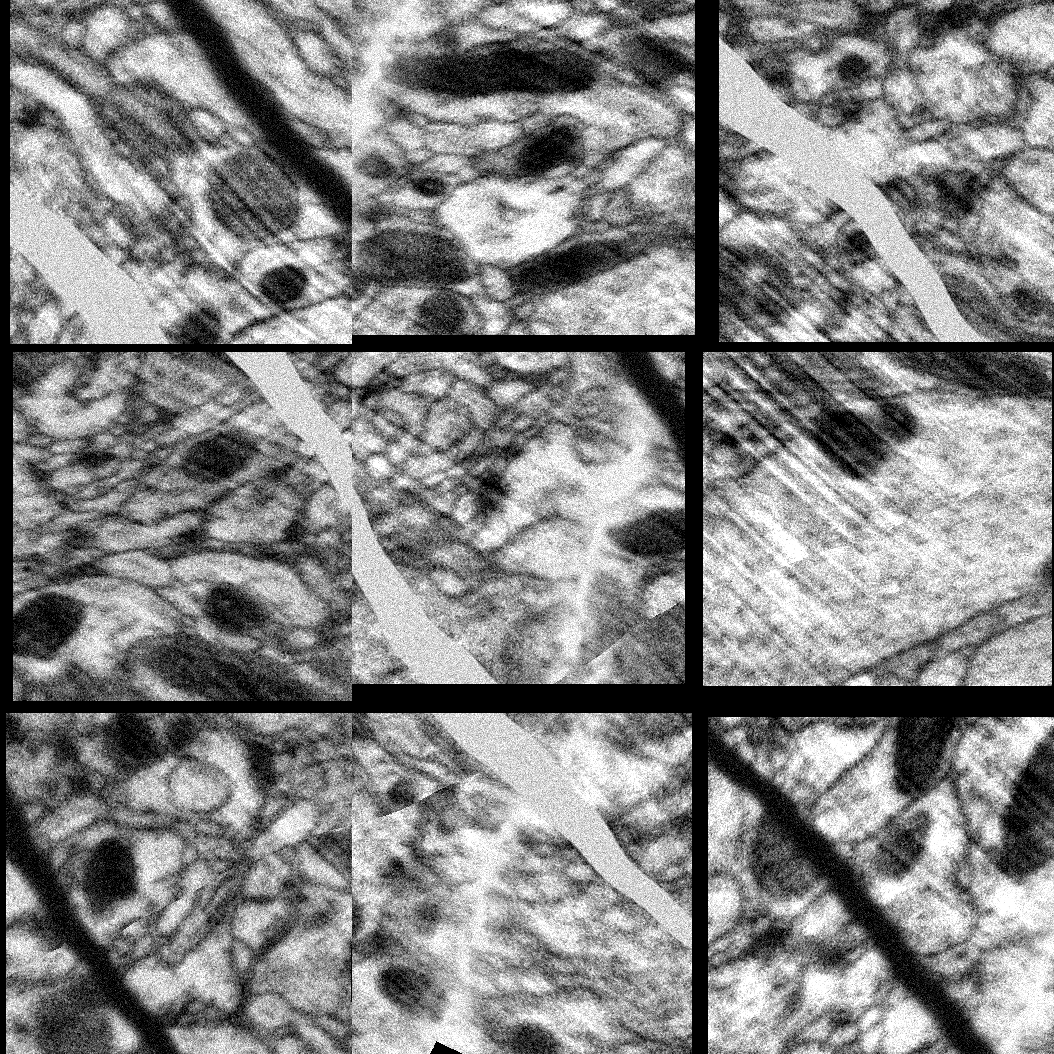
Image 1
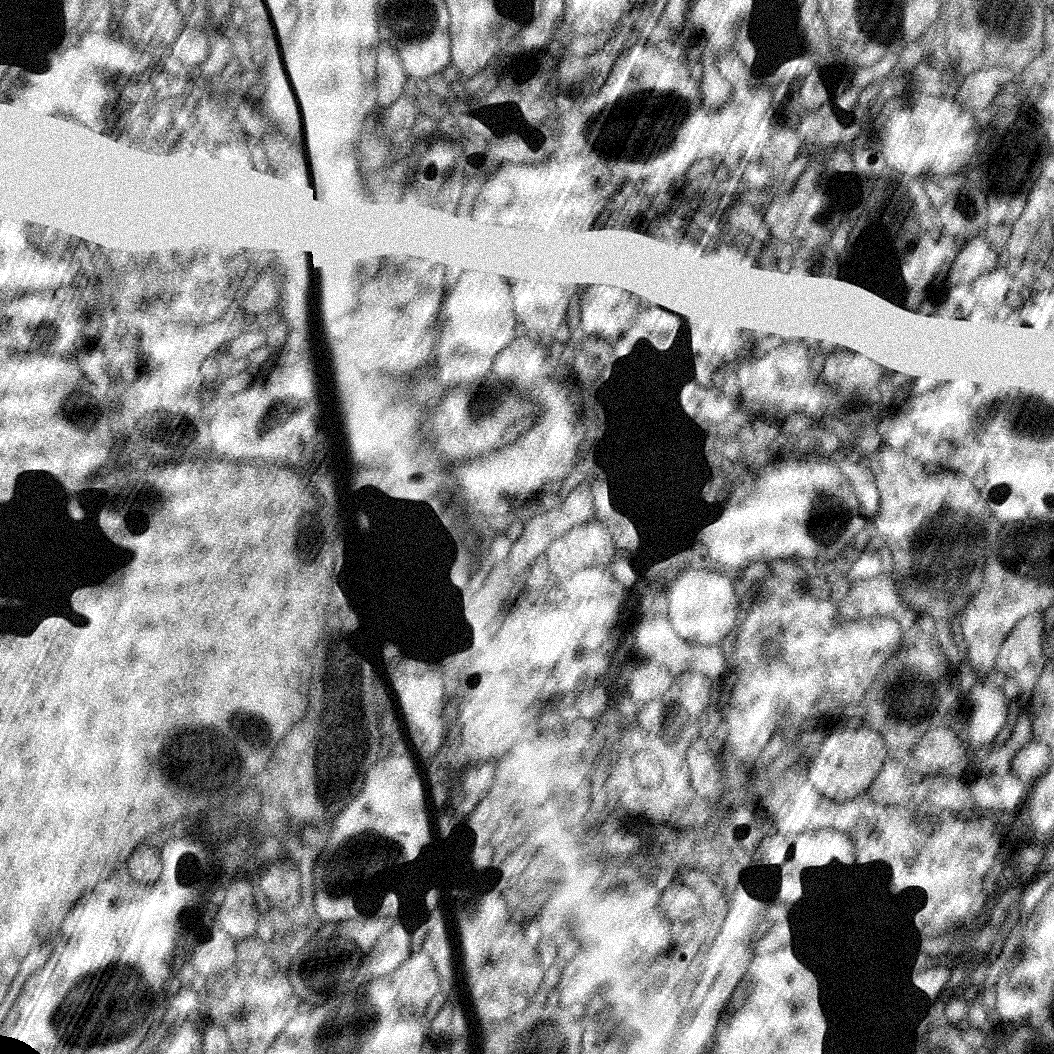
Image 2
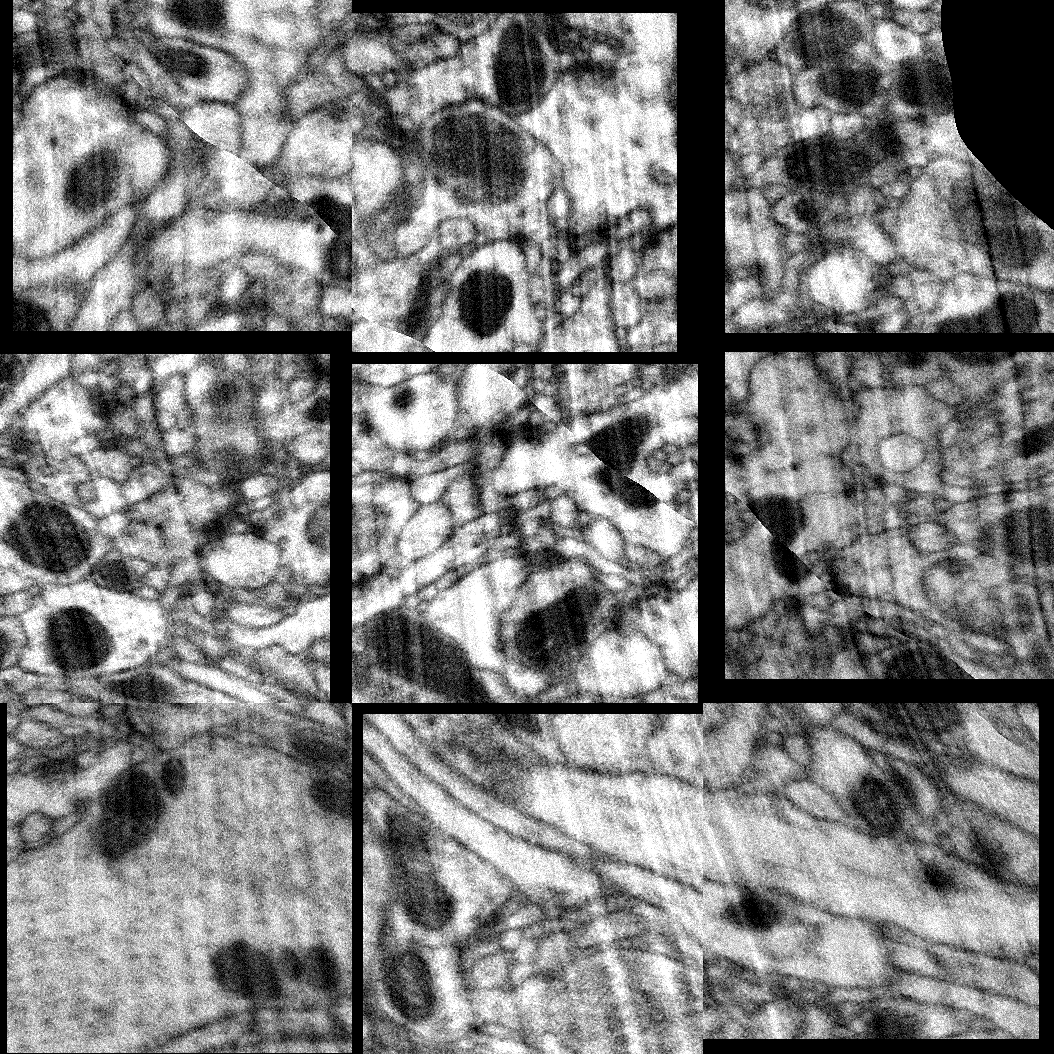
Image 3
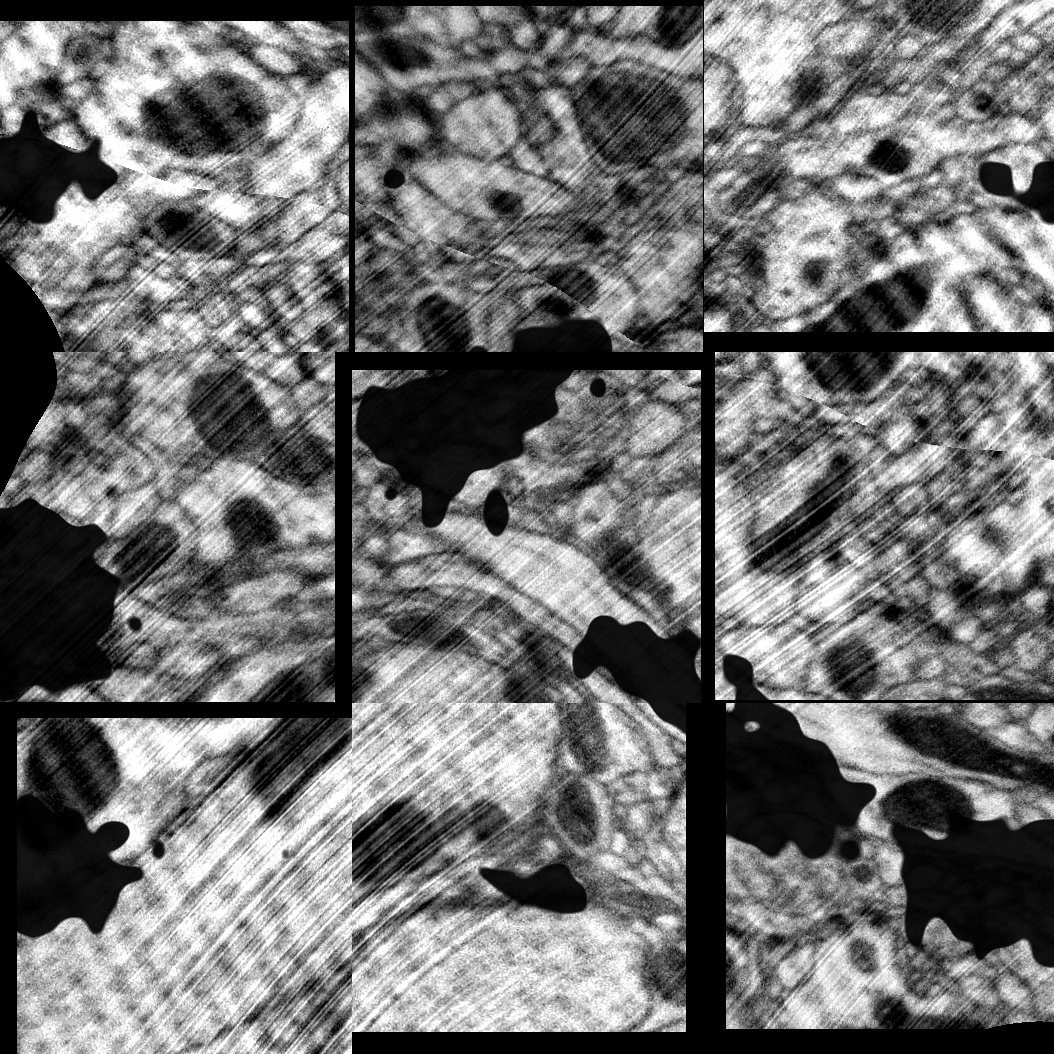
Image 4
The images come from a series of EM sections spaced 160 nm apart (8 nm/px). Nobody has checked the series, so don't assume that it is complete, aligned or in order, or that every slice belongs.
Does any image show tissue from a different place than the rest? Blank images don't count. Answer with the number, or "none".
none

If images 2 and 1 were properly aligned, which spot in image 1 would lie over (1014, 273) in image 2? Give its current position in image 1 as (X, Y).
(390, 144)

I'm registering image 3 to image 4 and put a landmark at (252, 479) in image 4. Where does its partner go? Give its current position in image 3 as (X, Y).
(78, 593)

